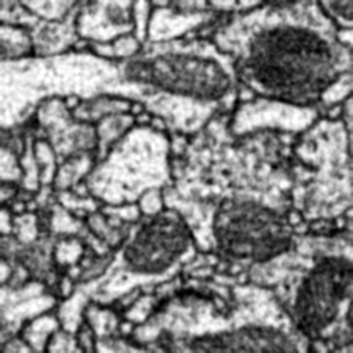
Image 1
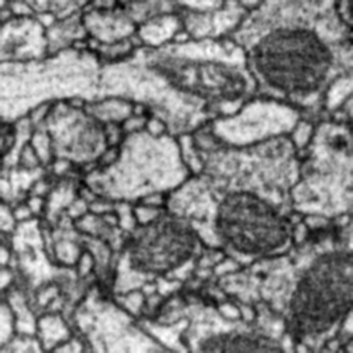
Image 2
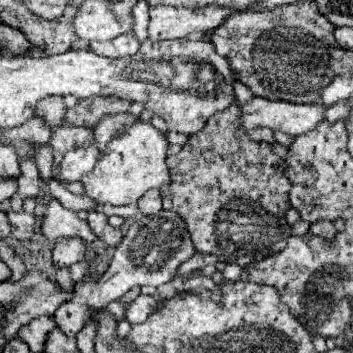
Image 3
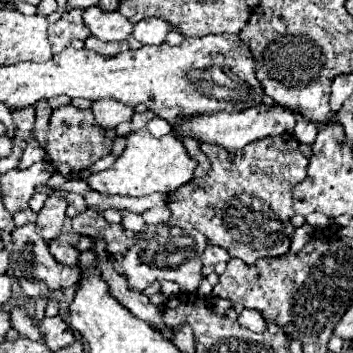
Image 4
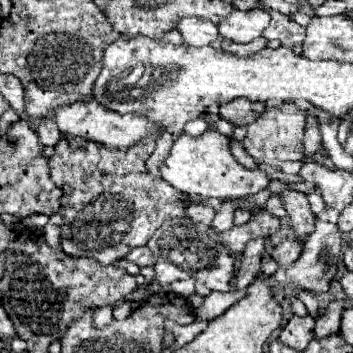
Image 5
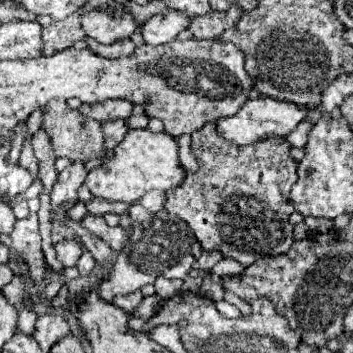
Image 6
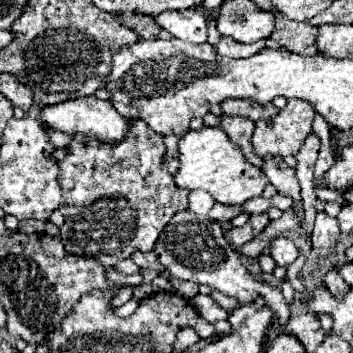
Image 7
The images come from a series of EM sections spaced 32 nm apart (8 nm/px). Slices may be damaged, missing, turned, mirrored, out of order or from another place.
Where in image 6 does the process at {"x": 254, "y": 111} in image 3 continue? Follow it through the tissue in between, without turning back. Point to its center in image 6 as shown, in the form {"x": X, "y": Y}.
{"x": 265, "y": 117}

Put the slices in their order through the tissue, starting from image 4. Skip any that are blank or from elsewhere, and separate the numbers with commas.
4, 5, 2, 6, 7, 1, 3

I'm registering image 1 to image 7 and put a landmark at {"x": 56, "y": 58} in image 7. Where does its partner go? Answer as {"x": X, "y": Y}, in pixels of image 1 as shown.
{"x": 296, "y": 58}

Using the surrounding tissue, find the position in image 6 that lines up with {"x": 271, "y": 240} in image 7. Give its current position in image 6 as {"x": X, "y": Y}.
{"x": 81, "y": 240}

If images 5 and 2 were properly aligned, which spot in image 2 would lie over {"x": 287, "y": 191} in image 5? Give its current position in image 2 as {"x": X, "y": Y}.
{"x": 65, "y": 191}

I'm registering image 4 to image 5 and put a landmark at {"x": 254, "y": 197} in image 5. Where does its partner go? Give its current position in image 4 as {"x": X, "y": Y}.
{"x": 98, "y": 197}

